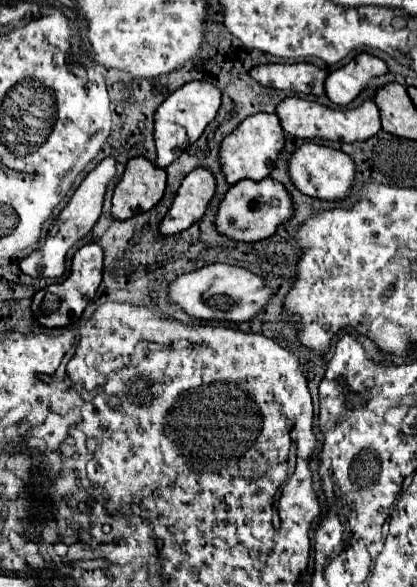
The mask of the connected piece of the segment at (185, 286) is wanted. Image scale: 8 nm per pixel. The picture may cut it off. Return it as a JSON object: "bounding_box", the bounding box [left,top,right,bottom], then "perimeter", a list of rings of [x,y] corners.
{"bounding_box":[168,264,272,322],"perimeter":[[[230,264],[204,266],[200,270],[182,274],[168,286],[168,300],[196,320],[246,322],[260,312],[270,296],[272,290],[264,284],[264,278],[258,278],[252,272]]]}

